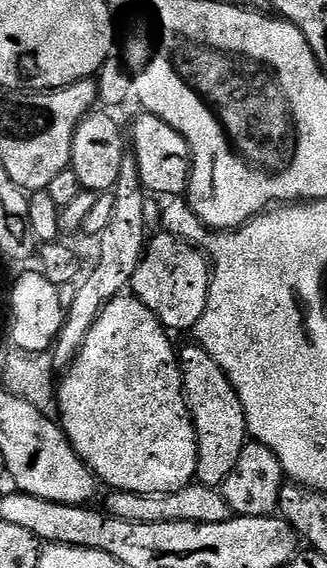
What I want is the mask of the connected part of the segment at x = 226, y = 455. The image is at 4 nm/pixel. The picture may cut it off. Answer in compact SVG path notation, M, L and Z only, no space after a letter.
M191 343L186 350L181 350L180 372L186 408L190 410L194 434L198 436L197 476L211 487L221 486L236 465L240 445L234 442L234 429L245 430L246 416L230 381L205 349Z

